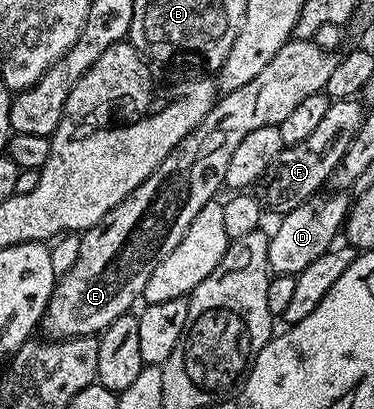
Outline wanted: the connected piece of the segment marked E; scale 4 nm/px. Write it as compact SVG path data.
M290 39L286 45L279 47L279 55L275 55L275 59L271 59L271 63L267 63L267 67L263 67L263 71L259 71L259 75L255 75L251 83L239 87L239 91L218 96L203 123L199 123L195 131L187 134L174 147L171 155L167 155L167 159L159 163L159 167L140 187L127 195L123 203L114 207L104 221L80 234L77 261L71 271L64 273L54 284L53 294L41 317L40 328L45 329L44 336L49 339L92 337L105 330L116 317L130 312L134 308L132 305L144 294L151 271L155 271L155 267L159 267L159 263L163 263L164 257L174 249L175 243L183 239L187 227L191 227L191 219L195 219L195 215L203 211L205 204L218 196L217 188L220 190L224 186L227 163L231 160L235 147L239 147L239 142L250 131L259 127L281 125L297 104L307 99L307 95L322 92L331 71L335 71L337 59L337 53L323 51L323 47L319 47L314 41Z

